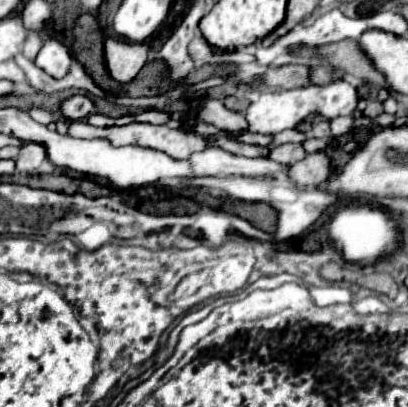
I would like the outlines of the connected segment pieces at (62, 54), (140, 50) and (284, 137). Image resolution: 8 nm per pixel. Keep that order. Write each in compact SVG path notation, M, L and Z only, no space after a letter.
M50 38L48 42L44 42L42 50L36 56L36 66L42 68L46 74L50 74L56 80L64 78L70 72L72 62L74 60L72 60L68 48L56 38Z
M106 38L104 42L104 58L108 74L116 82L130 82L146 62L148 44L128 44L120 38Z
M294 128L294 130L284 130L280 134L274 136L274 146L280 146L280 144L286 144L286 142L304 142L308 140L308 134Z

